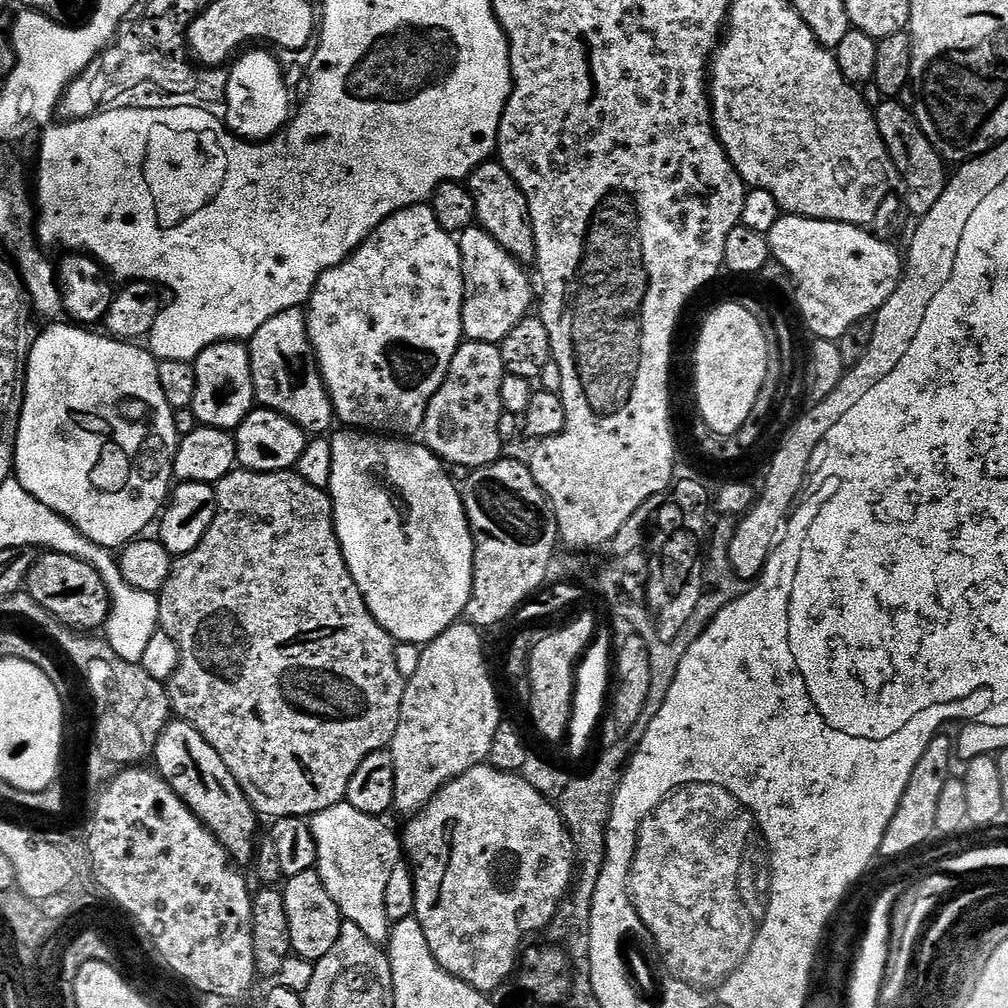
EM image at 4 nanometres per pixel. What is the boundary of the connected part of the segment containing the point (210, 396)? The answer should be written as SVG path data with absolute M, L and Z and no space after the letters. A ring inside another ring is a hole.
M224 340L202 350L194 363L198 374L198 390L194 390L192 412L205 428L236 429L253 411L256 395L247 347L235 340Z

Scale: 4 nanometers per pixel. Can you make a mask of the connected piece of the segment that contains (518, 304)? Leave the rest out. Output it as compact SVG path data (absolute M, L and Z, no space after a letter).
M479 226L464 229L458 236L464 271L462 326L469 340L500 344L524 317L533 311L532 280L523 263L502 250L487 230Z

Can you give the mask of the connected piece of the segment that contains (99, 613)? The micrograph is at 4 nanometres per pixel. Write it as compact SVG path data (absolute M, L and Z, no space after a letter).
M45 551L37 555L26 581L26 590L51 616L57 616L62 623L77 630L103 629L112 609L112 599L108 597L98 570L84 560L61 552Z

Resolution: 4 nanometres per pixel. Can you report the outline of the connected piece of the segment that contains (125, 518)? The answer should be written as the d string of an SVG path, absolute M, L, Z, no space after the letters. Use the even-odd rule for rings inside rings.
M52 322L40 337L31 341L28 349L28 373L24 376L24 405L20 411L20 425L16 431L16 459L14 476L34 498L44 506L50 506L59 516L69 520L90 542L109 550L119 550L131 540L137 539L161 515L170 489L174 484L172 463L176 457L178 435L174 424L174 410L162 394L162 385L158 382L158 361L147 347L136 342L117 340L107 334L99 336L96 330L89 330L75 323Z

